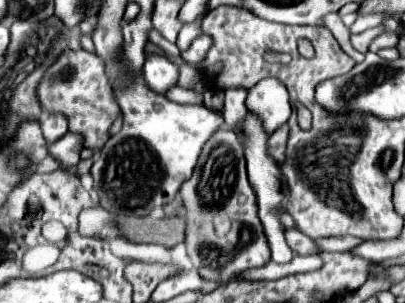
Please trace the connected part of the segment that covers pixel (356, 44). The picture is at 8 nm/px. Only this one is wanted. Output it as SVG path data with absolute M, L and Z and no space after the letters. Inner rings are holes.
M377 26L372 29L368 29L359 34L352 34L350 37L350 41L352 46L359 52L365 54L369 49L371 42L378 36L378 34L382 34L384 29L382 26Z

